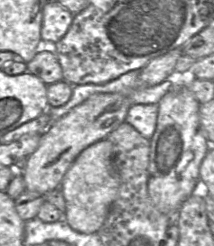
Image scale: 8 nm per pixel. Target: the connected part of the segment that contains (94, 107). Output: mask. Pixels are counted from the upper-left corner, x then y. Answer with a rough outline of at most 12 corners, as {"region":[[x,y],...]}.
{"region":[[97,93],[54,120],[22,171],[60,187],[78,155],[125,122],[130,99]]}

